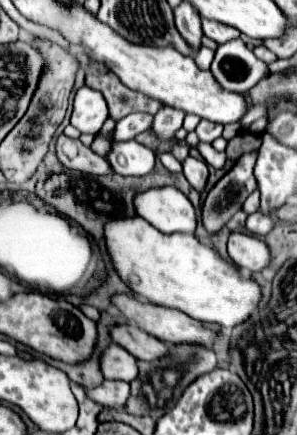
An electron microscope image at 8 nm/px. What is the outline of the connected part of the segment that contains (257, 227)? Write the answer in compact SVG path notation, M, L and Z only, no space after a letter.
M260 211L248 215L248 219L246 219L246 229L248 229L252 235L266 235L266 233L270 233L270 231L274 229L274 225L276 225L276 221L274 221L270 215L266 217L266 215L260 213Z

